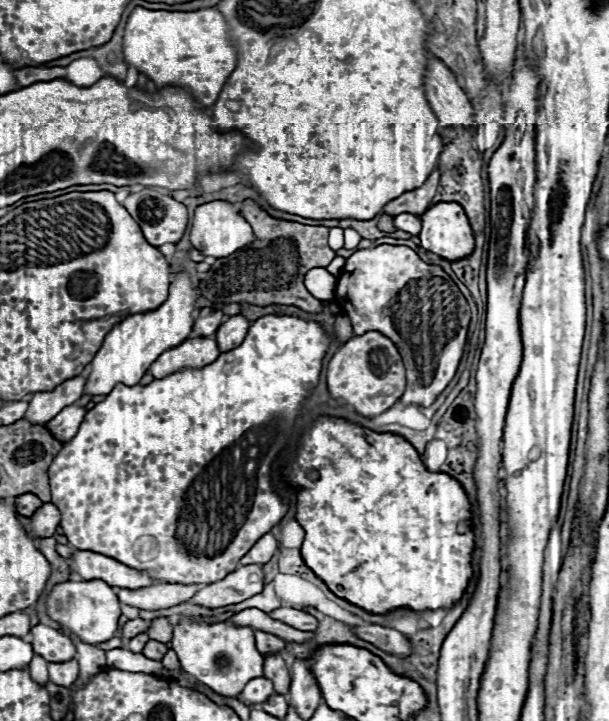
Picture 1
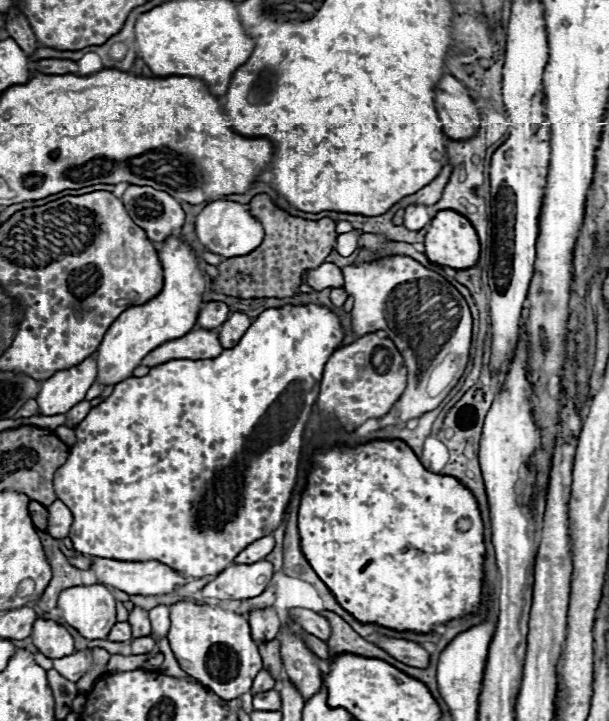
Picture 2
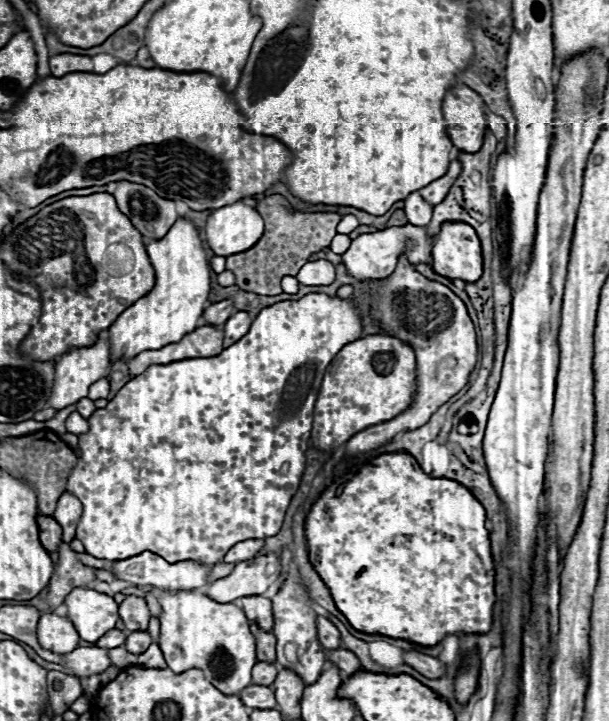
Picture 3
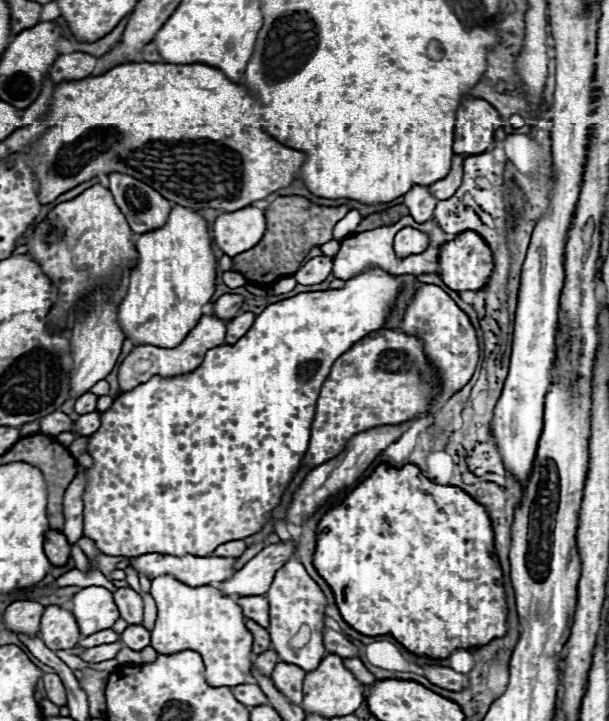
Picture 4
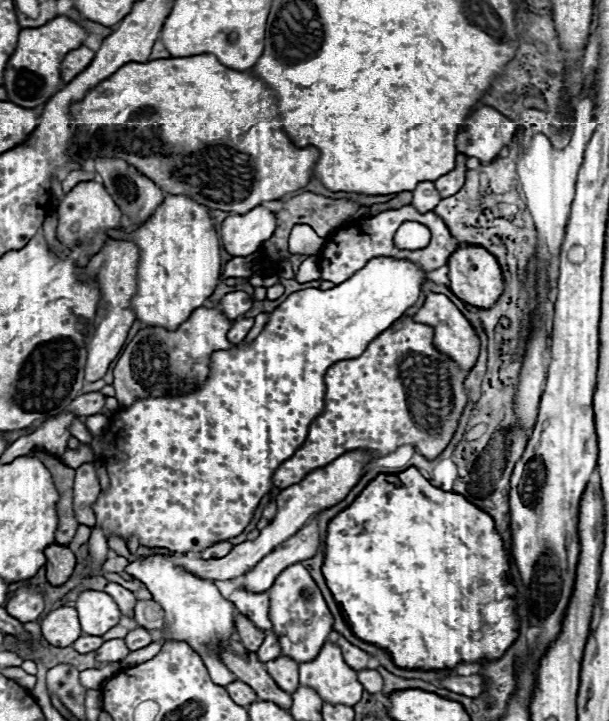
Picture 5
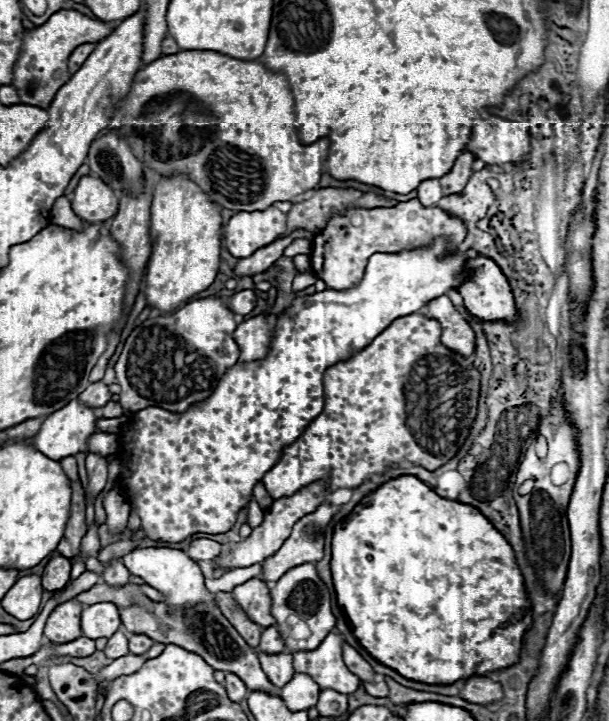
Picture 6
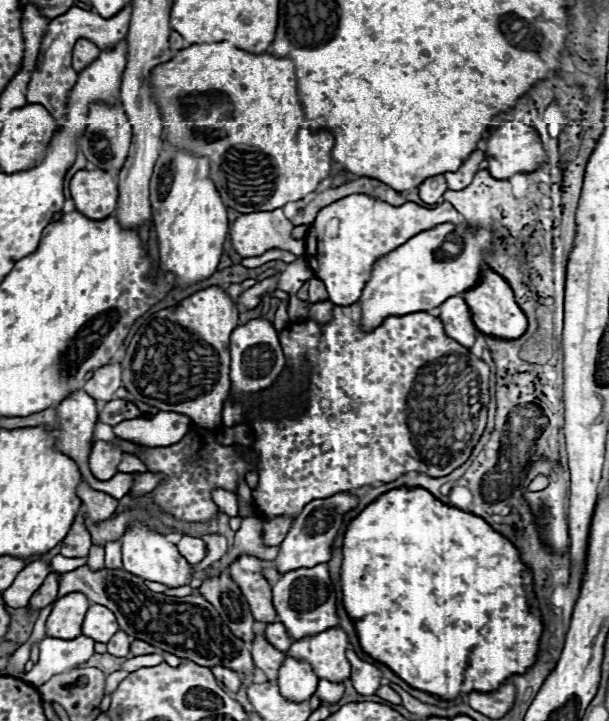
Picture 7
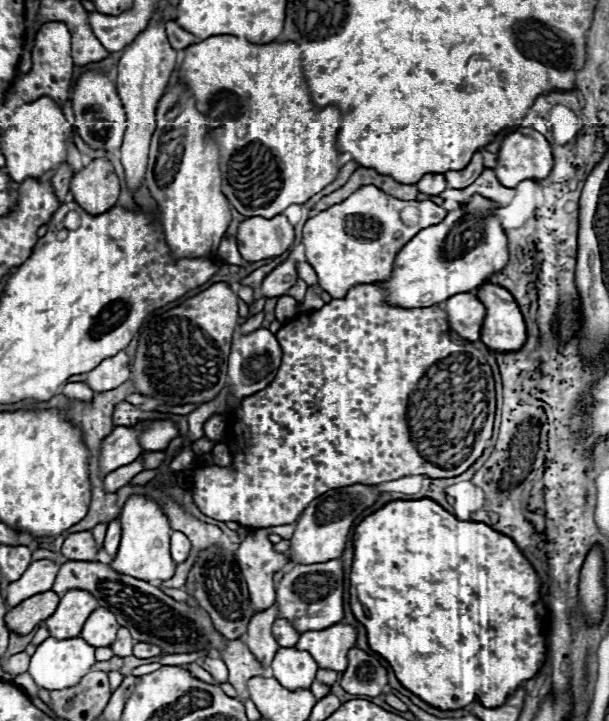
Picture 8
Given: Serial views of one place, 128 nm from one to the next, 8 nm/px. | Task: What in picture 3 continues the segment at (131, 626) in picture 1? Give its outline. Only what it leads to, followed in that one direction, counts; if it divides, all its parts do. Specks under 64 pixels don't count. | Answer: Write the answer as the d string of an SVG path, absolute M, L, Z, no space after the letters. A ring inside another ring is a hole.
M114 628L114 630L108 630L108 632L96 642L96 646L100 646L100 648L116 648L116 646L122 646L124 642L126 642L126 632Z

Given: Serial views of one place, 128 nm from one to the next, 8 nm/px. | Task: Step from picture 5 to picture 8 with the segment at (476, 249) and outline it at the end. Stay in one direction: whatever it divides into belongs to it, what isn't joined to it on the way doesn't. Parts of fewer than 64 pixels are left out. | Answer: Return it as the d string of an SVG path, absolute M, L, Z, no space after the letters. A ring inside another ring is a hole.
M484 282L476 296L486 308L480 330L482 342L496 352L518 350L526 340L526 324L512 294L498 284Z

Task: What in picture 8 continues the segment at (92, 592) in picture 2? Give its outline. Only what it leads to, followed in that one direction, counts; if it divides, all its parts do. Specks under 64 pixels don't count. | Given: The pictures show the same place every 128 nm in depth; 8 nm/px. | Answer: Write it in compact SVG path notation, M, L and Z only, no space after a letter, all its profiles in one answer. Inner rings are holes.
M96 608L88 616L88 620L86 620L80 636L86 642L90 642L92 646L96 646L96 648L110 646L114 642L114 638L116 638L116 630L118 628L120 626L118 626L118 622L116 622L116 618L114 618L114 614L110 610Z

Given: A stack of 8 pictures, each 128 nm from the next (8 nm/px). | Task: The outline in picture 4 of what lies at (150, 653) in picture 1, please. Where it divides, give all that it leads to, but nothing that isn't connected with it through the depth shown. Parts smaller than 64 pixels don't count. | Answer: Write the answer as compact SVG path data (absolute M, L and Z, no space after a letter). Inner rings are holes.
M128 626L120 634L120 640L124 646L128 646L132 650L142 650L142 648L150 646L150 632L144 626Z

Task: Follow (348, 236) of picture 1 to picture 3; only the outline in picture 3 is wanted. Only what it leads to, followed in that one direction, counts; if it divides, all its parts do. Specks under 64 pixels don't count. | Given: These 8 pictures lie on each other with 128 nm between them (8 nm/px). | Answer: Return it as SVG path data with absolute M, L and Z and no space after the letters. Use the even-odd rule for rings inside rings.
M336 234L334 236L334 240L332 240L332 244L330 244L330 250L335 254L342 255L348 248L350 248L350 238L346 234Z

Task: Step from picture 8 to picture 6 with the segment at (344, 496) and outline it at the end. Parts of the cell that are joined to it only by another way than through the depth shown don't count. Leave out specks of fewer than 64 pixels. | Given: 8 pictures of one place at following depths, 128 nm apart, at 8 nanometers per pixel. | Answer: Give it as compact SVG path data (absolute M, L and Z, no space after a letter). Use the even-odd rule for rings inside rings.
M322 504L318 510L306 514L294 524L292 536L284 542L284 546L270 558L264 560L260 580L262 582L276 582L286 570L306 564L318 562L324 556L324 528L330 518L338 512L338 506Z

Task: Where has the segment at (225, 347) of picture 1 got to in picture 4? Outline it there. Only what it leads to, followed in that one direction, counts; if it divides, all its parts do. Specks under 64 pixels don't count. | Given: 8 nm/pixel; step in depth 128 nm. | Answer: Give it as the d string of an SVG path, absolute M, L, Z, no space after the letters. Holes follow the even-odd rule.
M244 312L244 314L236 316L236 318L232 318L226 324L226 328L228 328L228 332L226 332L226 344L238 342L238 338L242 338L250 330L250 326L254 324L254 318L256 318L256 314L252 314L252 312Z

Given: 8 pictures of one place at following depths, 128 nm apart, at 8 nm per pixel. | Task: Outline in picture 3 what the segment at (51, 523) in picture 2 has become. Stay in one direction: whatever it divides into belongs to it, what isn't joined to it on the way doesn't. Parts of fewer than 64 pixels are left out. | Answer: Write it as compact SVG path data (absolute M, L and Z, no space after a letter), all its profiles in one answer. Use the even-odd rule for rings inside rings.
M62 494L56 510L54 510L54 520L62 526L62 540L72 542L76 534L76 522L82 514L82 504L72 496L72 494Z

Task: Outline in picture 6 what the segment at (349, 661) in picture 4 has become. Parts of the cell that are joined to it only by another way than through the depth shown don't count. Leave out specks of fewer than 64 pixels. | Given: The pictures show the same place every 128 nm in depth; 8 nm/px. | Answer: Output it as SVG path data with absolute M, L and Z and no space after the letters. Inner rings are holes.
M364 682L364 688L366 688L366 692L372 694L372 696L378 696L378 698L388 696L388 686L386 686L386 682Z

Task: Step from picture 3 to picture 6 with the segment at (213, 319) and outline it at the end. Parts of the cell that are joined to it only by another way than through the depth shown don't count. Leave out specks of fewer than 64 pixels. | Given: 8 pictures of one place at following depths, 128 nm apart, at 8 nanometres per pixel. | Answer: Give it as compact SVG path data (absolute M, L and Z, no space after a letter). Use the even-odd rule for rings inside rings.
M240 290L236 292L228 302L226 306L234 312L234 314L248 314L254 310L256 306L256 296L254 296L254 290Z

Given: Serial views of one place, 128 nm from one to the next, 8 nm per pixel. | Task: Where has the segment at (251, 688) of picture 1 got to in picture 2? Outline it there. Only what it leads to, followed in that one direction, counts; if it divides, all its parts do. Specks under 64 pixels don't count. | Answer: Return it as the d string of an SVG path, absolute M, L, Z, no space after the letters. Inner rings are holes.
M262 670L256 678L254 678L254 684L252 684L252 694L260 694L260 692L268 692L274 688L274 678L270 678L270 674L266 674L266 670Z

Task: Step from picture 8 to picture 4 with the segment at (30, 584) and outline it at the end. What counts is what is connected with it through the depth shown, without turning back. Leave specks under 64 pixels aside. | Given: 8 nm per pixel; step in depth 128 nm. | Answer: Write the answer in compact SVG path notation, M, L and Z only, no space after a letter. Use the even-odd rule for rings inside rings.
M18 600L12 602L6 610L4 610L4 626L10 632L16 634L24 634L34 638L38 634L38 626L40 626L40 616L44 612L44 606L38 602L28 602L28 600Z

